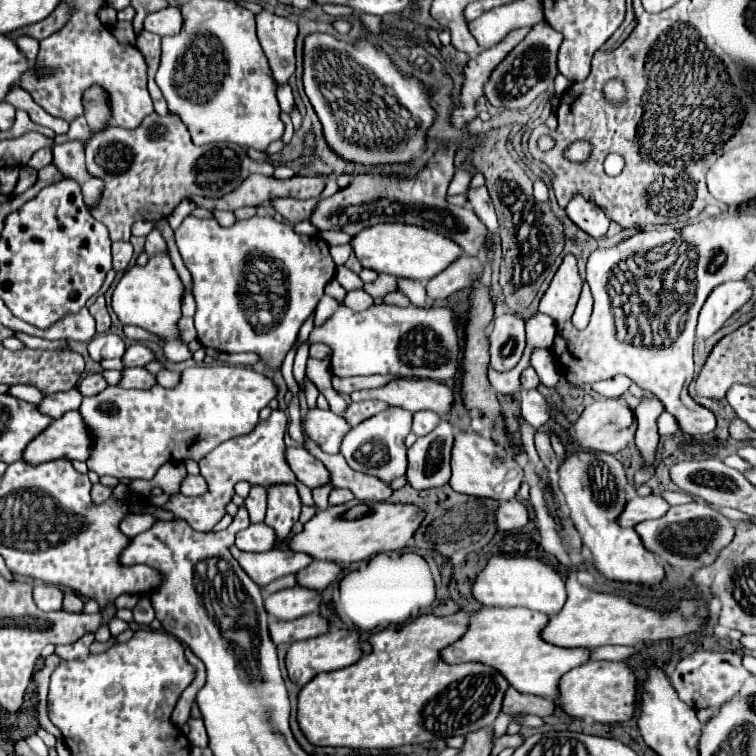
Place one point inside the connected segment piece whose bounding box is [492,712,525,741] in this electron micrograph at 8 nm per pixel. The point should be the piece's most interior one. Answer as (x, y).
(500, 726)

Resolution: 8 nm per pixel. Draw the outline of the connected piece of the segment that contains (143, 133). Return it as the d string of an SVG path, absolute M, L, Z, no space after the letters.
M152 113L136 129L108 127L96 131L86 145L86 169L106 183L104 199L100 199L100 207L92 209L92 215L108 227L112 241L128 241L130 227L138 219L166 219L188 195L222 197L252 173L274 173L270 163L250 159L240 145L214 143L196 147L188 127L174 113L164 117Z

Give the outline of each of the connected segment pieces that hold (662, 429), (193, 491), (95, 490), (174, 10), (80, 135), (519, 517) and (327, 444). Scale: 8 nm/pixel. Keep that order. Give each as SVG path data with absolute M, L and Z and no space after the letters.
M662 413L662 415L658 417L658 435L664 437L664 435L672 435L672 433L676 433L676 431L678 431L676 419L672 419L670 413Z
M188 475L188 477L182 481L182 489L180 489L182 495L194 495L194 497L204 495L206 491L208 491L208 485L206 485L206 481L204 481L200 475L196 475L196 477Z
M101 483L93 485L91 490L91 497L95 504L101 504L112 495L113 487L103 486Z
M166 7L162 11L156 11L156 13L148 15L144 21L144 29L148 29L150 33L156 33L160 37L178 35L182 25L184 25L184 19L182 19L182 13L178 7Z
M78 117L76 121L70 123L68 133L54 137L54 143L66 143L66 141L80 141L80 143L86 143L86 139L88 139L90 135L92 135L92 131L90 131L86 119L84 119L84 117Z
M520 501L500 503L494 515L498 529L516 529L528 523L528 507Z
M310 409L306 417L306 431L324 453L338 453L342 439L350 429L352 427L348 425L348 421L334 415L332 411Z

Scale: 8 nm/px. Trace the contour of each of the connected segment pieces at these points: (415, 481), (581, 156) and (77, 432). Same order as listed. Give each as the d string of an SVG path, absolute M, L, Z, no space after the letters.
M442 419L432 433L418 437L408 449L408 483L418 491L446 485L450 479L452 445L454 431L446 419Z
M576 141L566 149L566 157L572 161L584 161L588 157L588 153L590 153L590 145L584 141Z
M68 411L60 419L54 419L40 435L36 435L36 439L32 439L32 443L28 443L28 447L24 449L22 459L28 465L40 465L40 463L54 461L54 459L86 461L88 451L90 451L90 439L88 439L88 431L84 431L84 423L80 419L80 413L78 411Z

